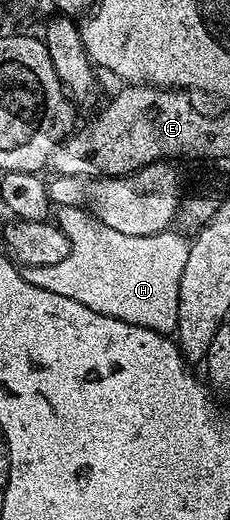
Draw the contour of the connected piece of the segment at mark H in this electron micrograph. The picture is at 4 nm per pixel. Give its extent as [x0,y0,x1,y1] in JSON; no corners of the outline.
[23,213,191,336]

